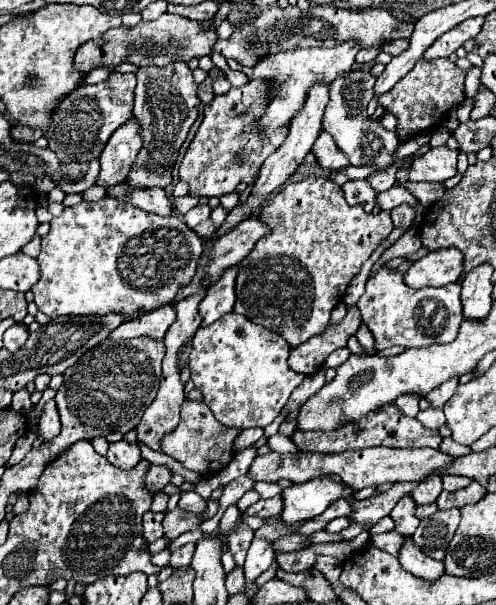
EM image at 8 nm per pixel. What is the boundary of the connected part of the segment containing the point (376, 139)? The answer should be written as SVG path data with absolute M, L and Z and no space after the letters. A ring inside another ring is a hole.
M369 66L353 68L349 72L339 74L329 86L331 98L323 114L323 130L335 138L339 150L347 154L353 166L369 164L369 166L379 166L381 170L385 170L389 164L393 164L393 154L401 142L395 132L385 130L379 122L373 122L371 116L367 114L367 106L373 100L375 80L377 78L369 72Z

